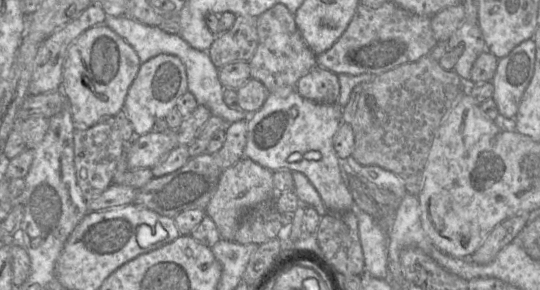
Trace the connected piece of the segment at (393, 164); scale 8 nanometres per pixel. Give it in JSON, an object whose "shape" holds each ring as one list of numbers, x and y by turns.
{"shape":[[429,55,355,86,348,103,342,107,342,122,351,126,355,137,351,157,361,165,376,165,393,172,404,182,407,193,418,196,424,186,425,164,435,133,460,96,467,92,468,86,454,70,443,69]]}

